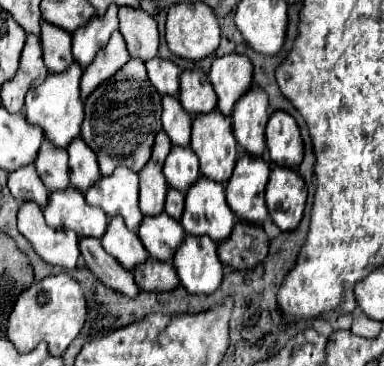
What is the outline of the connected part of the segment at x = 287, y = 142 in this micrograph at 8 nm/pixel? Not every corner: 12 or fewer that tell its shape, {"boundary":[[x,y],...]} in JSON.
{"boundary":[[275,111],[265,139],[271,165],[303,161],[301,133],[291,115]]}

